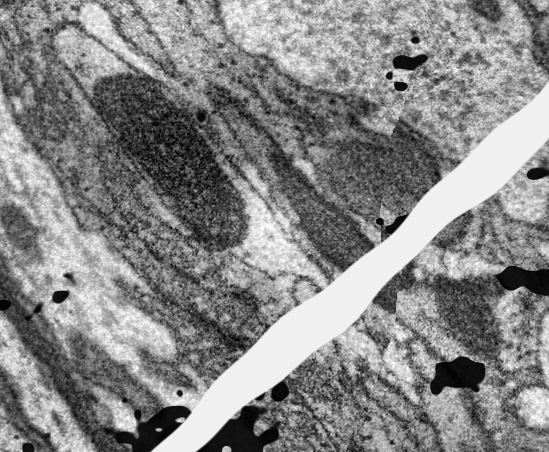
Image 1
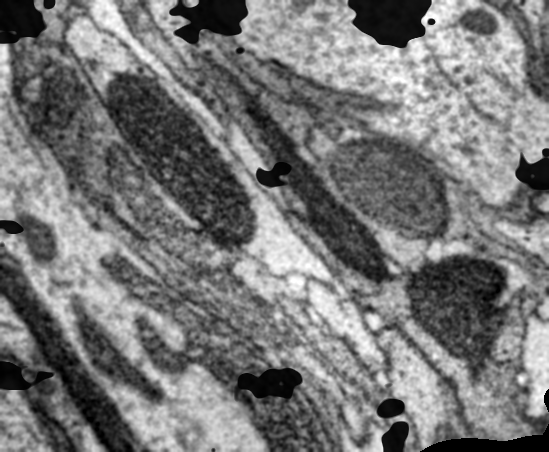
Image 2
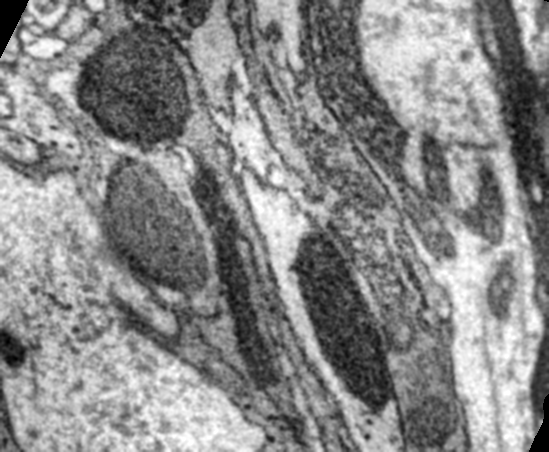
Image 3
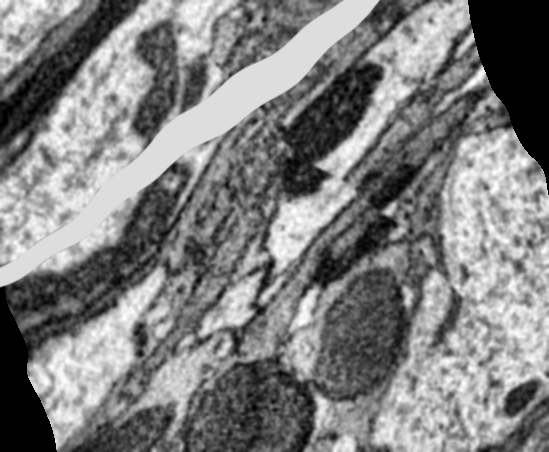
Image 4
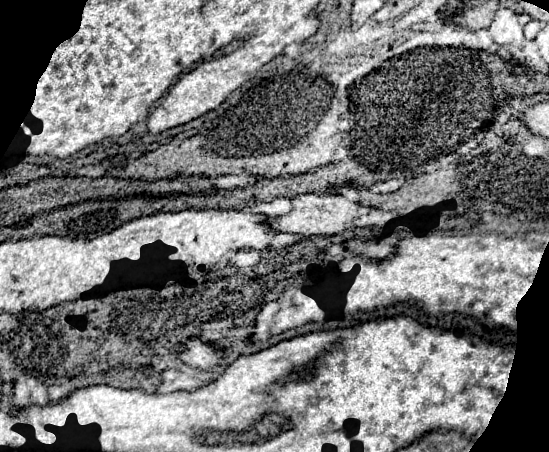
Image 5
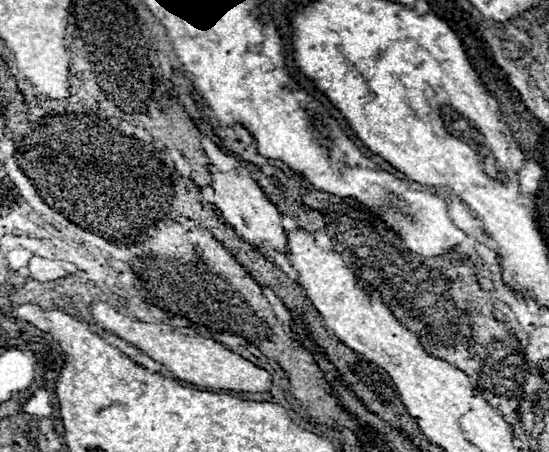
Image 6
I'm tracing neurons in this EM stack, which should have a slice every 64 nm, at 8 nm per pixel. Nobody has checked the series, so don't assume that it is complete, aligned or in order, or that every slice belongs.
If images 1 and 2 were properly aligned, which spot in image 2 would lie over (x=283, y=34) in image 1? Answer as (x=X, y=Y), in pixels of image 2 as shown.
(x=296, y=40)

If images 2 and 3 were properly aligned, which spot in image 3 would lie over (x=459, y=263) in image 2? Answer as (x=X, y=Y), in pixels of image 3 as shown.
(x=122, y=119)

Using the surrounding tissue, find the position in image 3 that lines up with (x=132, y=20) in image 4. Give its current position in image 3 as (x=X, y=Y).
(x=519, y=207)

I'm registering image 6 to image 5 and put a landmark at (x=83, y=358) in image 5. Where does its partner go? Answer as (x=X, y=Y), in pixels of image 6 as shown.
(x=485, y=316)

